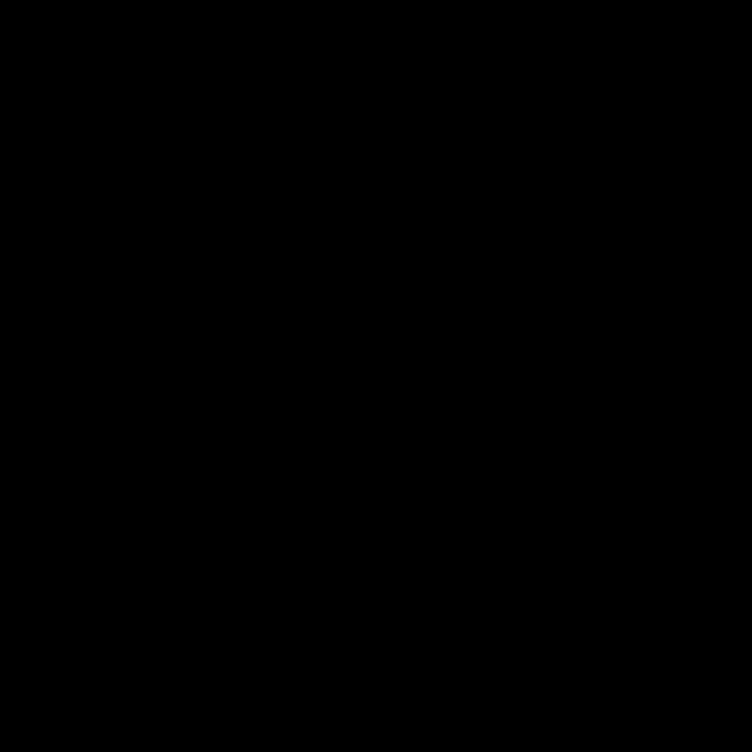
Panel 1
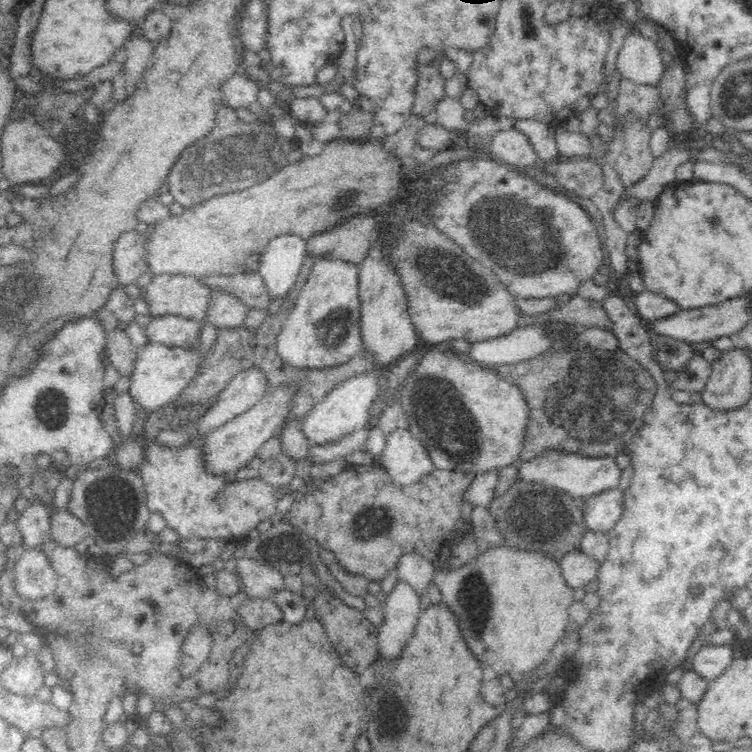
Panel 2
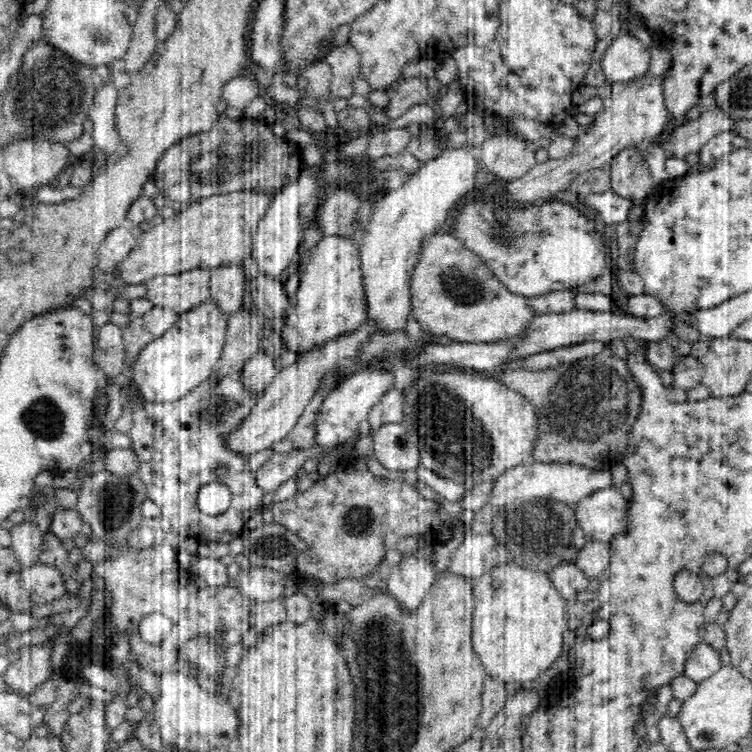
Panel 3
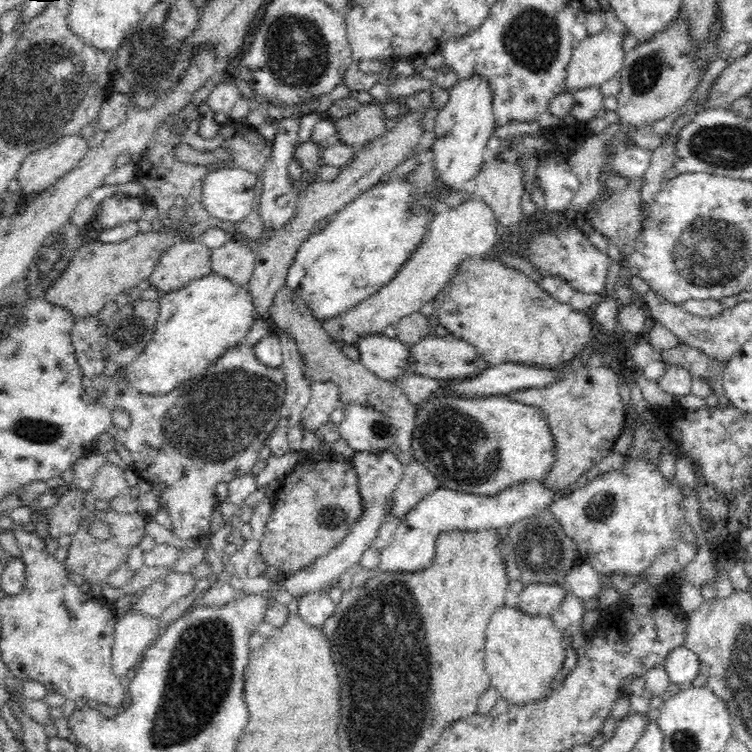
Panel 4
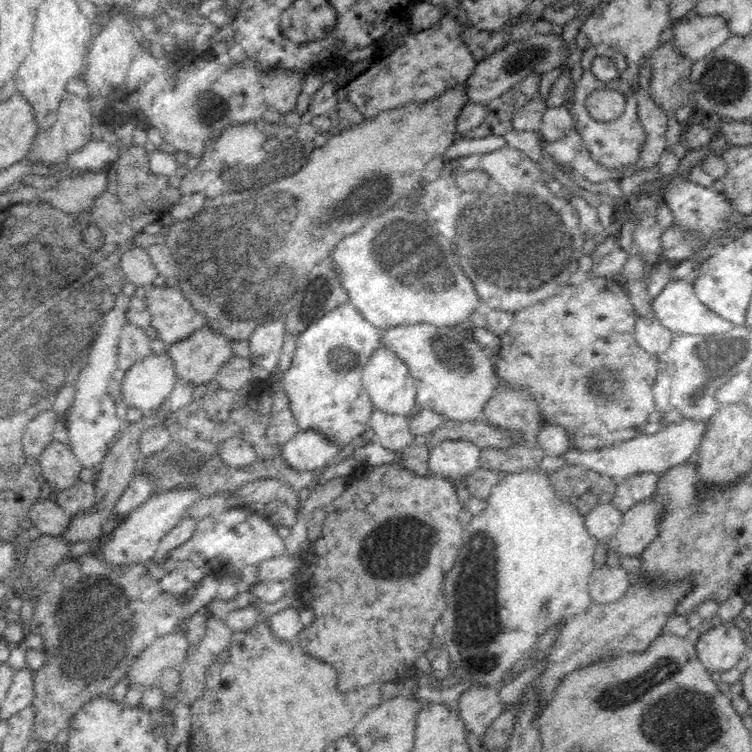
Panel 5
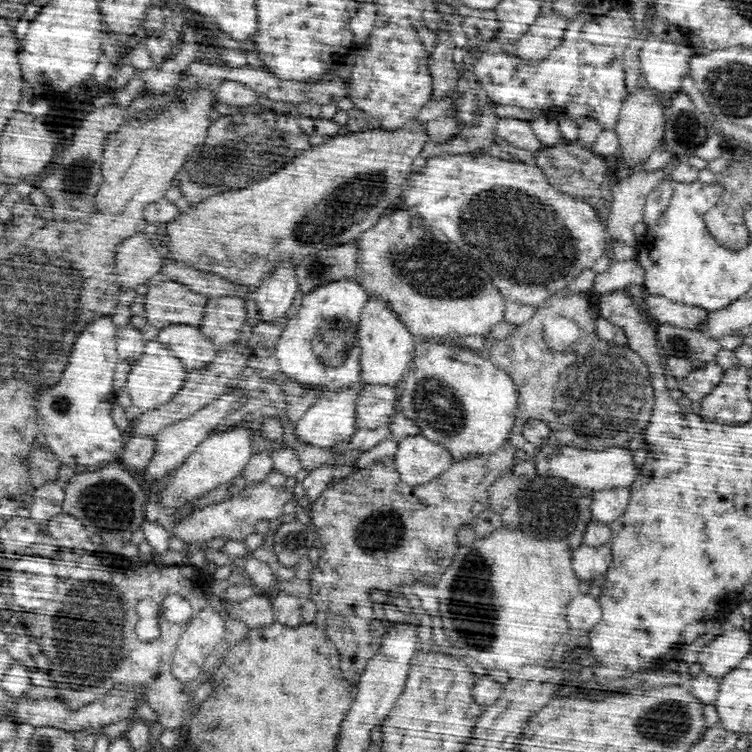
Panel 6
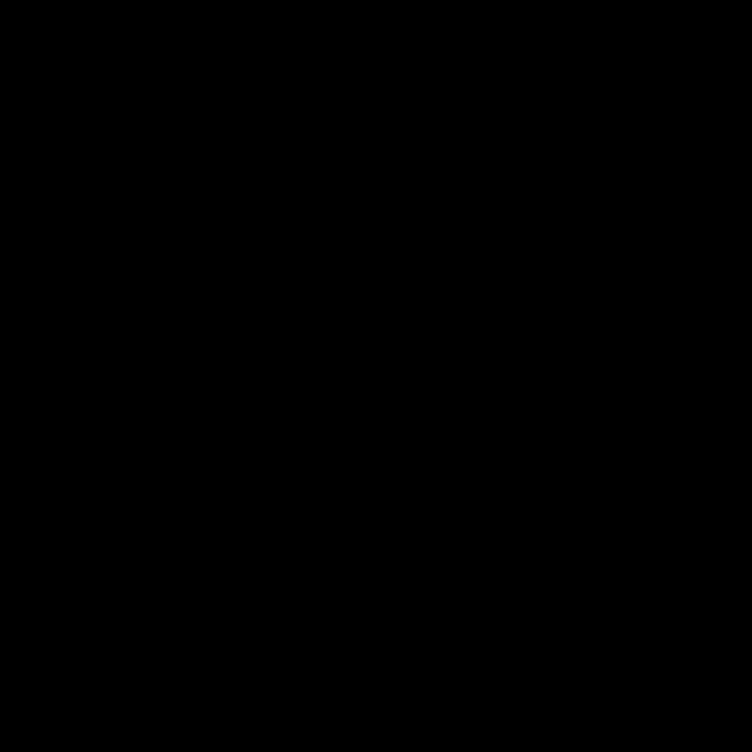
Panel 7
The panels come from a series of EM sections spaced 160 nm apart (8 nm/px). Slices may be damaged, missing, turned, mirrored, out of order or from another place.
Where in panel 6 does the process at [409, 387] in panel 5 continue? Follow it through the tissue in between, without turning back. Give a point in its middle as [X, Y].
[387, 349]

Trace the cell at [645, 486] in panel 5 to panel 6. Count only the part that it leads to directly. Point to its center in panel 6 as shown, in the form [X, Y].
[608, 505]

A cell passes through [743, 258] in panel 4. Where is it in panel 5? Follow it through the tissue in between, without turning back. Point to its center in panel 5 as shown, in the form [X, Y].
[729, 255]

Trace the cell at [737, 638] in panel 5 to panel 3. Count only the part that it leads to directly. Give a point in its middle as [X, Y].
[704, 662]

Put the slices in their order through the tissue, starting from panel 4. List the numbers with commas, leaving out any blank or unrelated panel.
4, 3, 2, 6, 5

